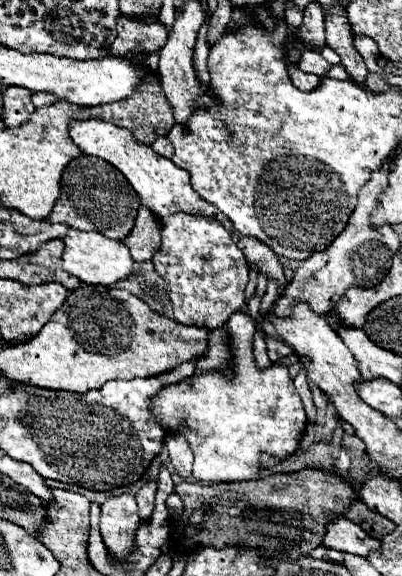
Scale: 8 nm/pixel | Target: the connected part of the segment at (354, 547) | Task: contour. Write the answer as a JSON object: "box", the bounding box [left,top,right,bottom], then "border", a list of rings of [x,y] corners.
{"box":[322,516,378,556],"border":[[[332,516],[328,520],[326,526],[326,536],[322,542],[326,548],[334,548],[340,552],[350,552],[350,554],[358,554],[358,556],[368,556],[370,550],[378,548],[378,540],[370,538],[360,526],[356,526],[354,522],[340,518],[340,516]]]}

